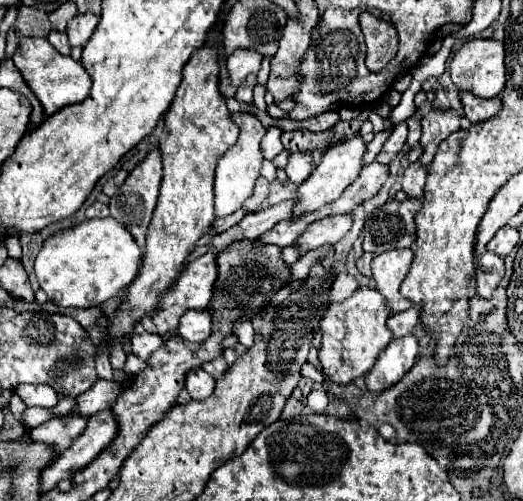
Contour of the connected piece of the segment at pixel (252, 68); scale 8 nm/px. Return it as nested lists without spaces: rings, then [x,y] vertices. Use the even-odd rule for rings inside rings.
[[[250,49],[238,51],[226,59],[226,69],[228,69],[228,79],[234,89],[238,87],[252,87],[256,85],[256,77],[260,71],[262,55]]]

